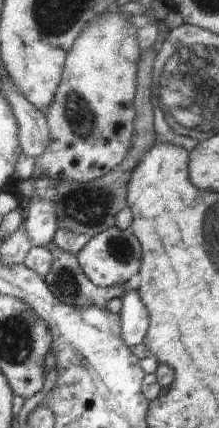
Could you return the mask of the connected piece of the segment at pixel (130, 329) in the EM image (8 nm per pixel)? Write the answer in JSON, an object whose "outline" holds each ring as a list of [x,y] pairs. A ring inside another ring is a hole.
{"outline":[[[133,287],[123,297],[123,337],[128,346],[141,345],[147,339],[151,327],[151,313],[139,293],[139,287]]]}

